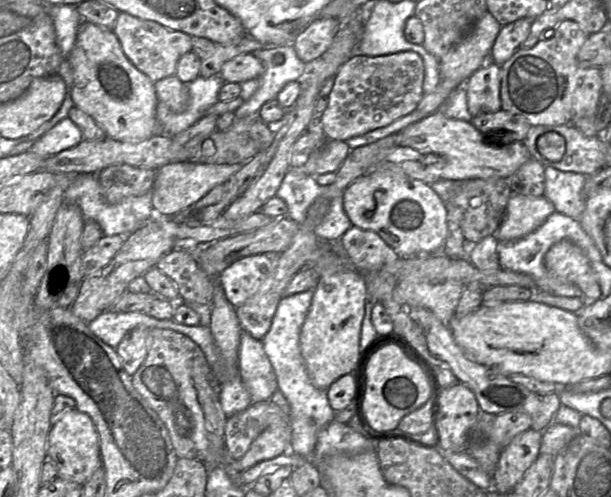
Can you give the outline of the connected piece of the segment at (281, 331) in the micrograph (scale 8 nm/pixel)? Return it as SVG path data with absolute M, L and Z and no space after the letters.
M314 290L282 297L269 331L262 339L264 350L269 358L278 381L278 389L290 405L289 421L292 430L291 448L295 454L312 458L319 431L336 417L327 398L327 390L314 385L308 375L300 350L300 333L310 306Z

